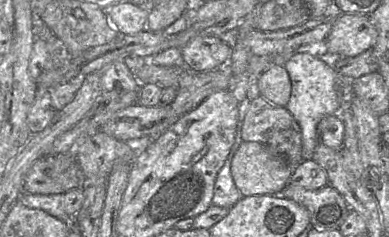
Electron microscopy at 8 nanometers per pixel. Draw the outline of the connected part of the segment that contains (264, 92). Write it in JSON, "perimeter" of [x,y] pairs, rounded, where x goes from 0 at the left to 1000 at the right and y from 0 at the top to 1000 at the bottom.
{"perimeter":[[[728,274],[689,283],[658,329],[658,350],[668,405],[689,430],[725,451],[738,439],[748,392],[748,346]]]}

